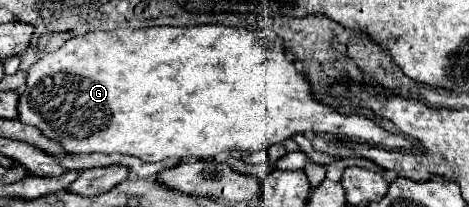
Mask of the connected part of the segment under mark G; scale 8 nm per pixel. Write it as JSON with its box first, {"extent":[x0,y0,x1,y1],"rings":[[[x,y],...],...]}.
{"extent":[19,25,413,161],"rings":[[[199,25],[199,27],[147,27],[147,29],[115,29],[115,31],[95,31],[77,35],[65,41],[65,45],[55,53],[45,53],[27,75],[27,89],[21,93],[19,99],[19,121],[25,125],[39,127],[47,137],[61,141],[63,149],[67,153],[123,153],[139,157],[141,161],[163,161],[167,157],[177,159],[207,159],[215,157],[225,151],[263,151],[271,145],[281,145],[285,139],[291,139],[297,133],[313,133],[313,135],[331,135],[331,137],[349,137],[349,139],[365,139],[373,141],[375,145],[381,145],[385,149],[407,149],[411,151],[413,145],[383,127],[379,127],[375,121],[367,119],[365,115],[343,115],[331,109],[329,105],[317,101],[311,93],[309,79],[297,69],[297,65],[287,59],[285,45],[279,35],[275,35],[271,29],[257,29],[249,31],[243,27],[223,27],[223,25]]]}

